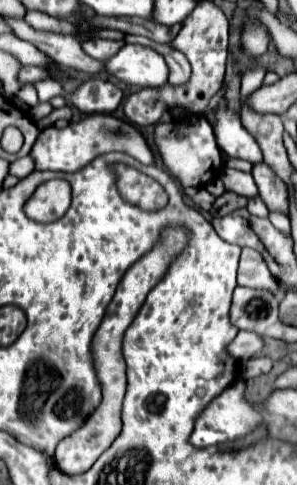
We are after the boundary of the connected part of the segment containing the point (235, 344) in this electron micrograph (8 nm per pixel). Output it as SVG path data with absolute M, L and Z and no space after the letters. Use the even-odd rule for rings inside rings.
M239 331L237 337L229 345L229 353L239 361L247 361L253 355L259 355L263 347L265 347L263 335L253 333L253 331Z

